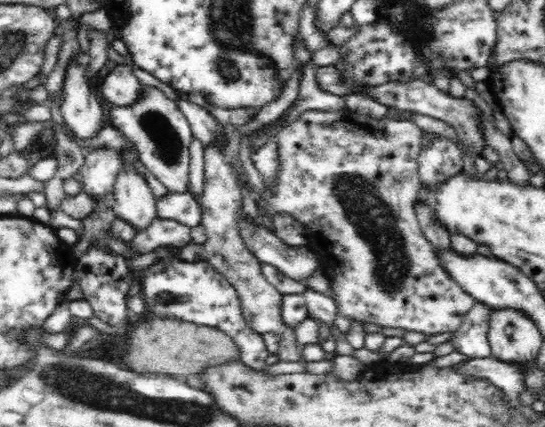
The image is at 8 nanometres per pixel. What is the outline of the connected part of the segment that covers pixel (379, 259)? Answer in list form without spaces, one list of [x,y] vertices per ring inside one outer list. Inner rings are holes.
[[[306,111],[299,116],[294,122],[281,131],[281,143],[277,143],[279,150],[279,185],[277,191],[271,193],[267,189],[267,193],[263,197],[259,197],[259,205],[265,207],[265,211],[271,213],[288,213],[297,221],[300,221],[307,227],[309,233],[315,233],[313,237],[317,237],[317,241],[323,241],[325,245],[329,245],[327,257],[331,257],[328,262],[333,266],[333,273],[337,275],[337,279],[333,279],[331,283],[331,297],[335,300],[338,312],[350,319],[360,319],[364,323],[375,323],[381,327],[401,327],[407,331],[419,331],[419,333],[445,333],[445,331],[457,331],[468,311],[477,302],[473,296],[469,295],[455,280],[449,278],[448,272],[441,266],[440,259],[436,255],[436,247],[429,242],[424,233],[419,229],[419,220],[414,210],[414,205],[419,199],[421,193],[421,185],[418,174],[418,155],[421,153],[425,143],[433,141],[433,138],[426,137],[425,131],[419,129],[415,123],[411,121],[391,121],[387,117],[383,119],[373,119],[369,115],[363,115],[363,119],[357,113],[347,113],[347,111]],[[353,273],[373,273],[377,277],[351,277]]]

